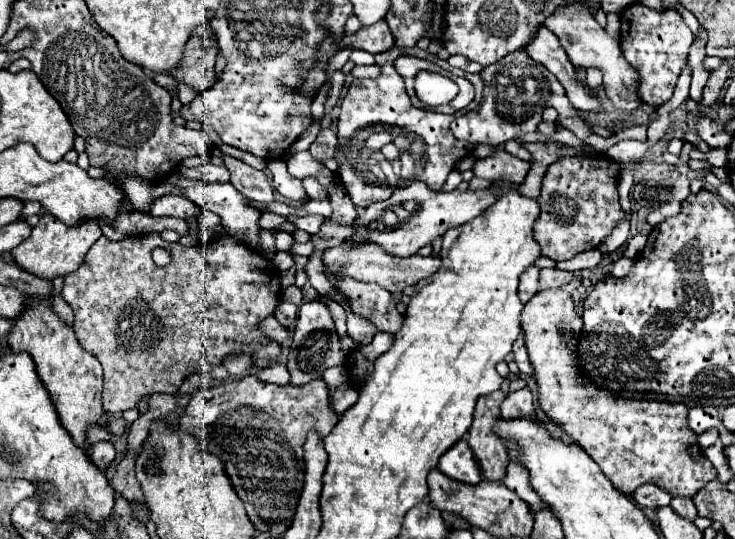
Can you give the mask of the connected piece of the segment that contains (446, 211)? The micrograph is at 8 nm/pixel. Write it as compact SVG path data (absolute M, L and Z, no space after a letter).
M413 181L405 187L397 187L393 191L393 195L387 199L387 201L379 201L379 203L373 203L371 207L365 207L363 209L363 215L357 217L357 225L371 225L371 221L379 219L379 215L383 213L383 209L387 207L393 207L393 205L403 205L407 201L415 201L417 203L417 211L403 223L399 223L397 227L393 229L383 229L379 235L375 235L373 243L381 245L389 255L395 255L395 257L411 257L415 255L423 245L429 245L433 239L441 237L447 229L451 227L459 227L463 223L467 223L469 219L481 215L493 201L495 201L495 193L491 191L433 191L429 189L423 181Z

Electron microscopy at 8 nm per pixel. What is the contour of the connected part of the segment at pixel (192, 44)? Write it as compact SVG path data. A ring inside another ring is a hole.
M193 35L185 47L185 55L181 65L177 65L171 75L179 83L193 85L201 93L213 87L215 79L215 55L217 55L217 41Z

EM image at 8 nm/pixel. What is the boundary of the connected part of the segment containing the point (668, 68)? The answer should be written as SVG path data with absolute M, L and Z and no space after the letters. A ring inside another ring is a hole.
M633 3L621 13L621 51L639 75L639 99L651 107L661 107L673 95L677 79L687 65L693 33L675 9L655 11L643 3Z

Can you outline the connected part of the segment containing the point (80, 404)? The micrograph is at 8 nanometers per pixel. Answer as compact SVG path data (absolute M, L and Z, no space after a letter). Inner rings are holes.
M29 297L23 313L13 319L13 327L7 335L7 343L13 351L27 351L35 365L37 373L51 393L51 401L59 413L61 425L69 431L73 441L79 447L85 447L85 427L89 423L103 423L115 435L125 431L125 421L119 417L107 417L101 407L101 389L103 389L103 369L97 357L83 349L79 343L73 325L67 325L53 309L53 299L49 297Z

